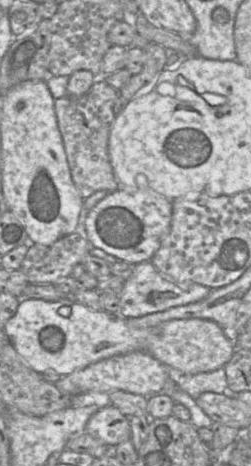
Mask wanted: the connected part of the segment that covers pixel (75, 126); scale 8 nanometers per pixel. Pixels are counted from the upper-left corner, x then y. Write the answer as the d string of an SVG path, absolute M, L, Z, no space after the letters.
M94 75L94 83L84 95L66 94L54 99L54 111L71 178L83 199L100 190L113 192L121 188L114 175L108 152L110 130L116 117L113 105L118 96L119 90L110 86L104 76Z

